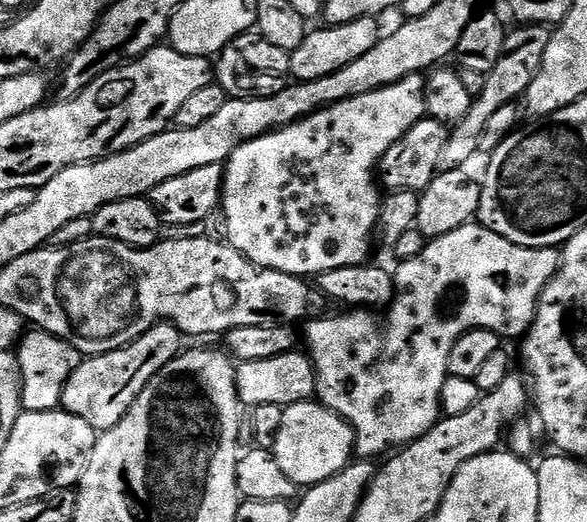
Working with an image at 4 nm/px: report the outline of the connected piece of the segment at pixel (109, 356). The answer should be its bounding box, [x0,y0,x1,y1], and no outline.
[62,323,184,431]

